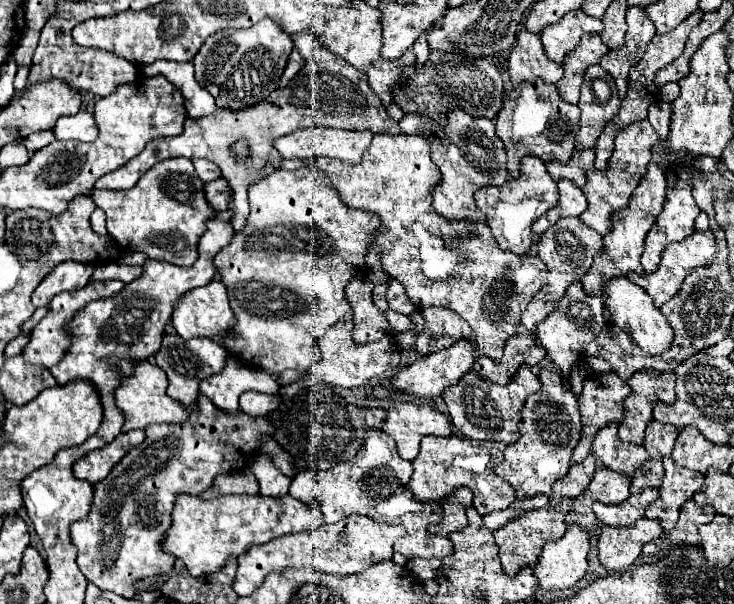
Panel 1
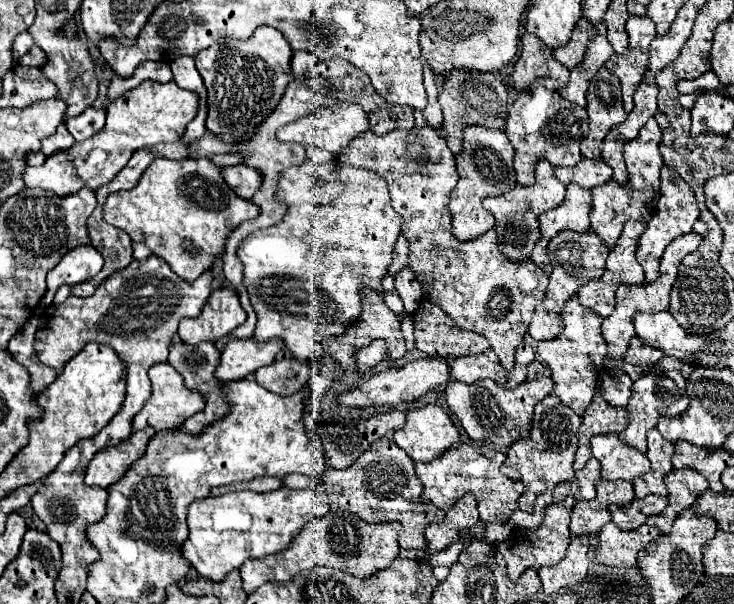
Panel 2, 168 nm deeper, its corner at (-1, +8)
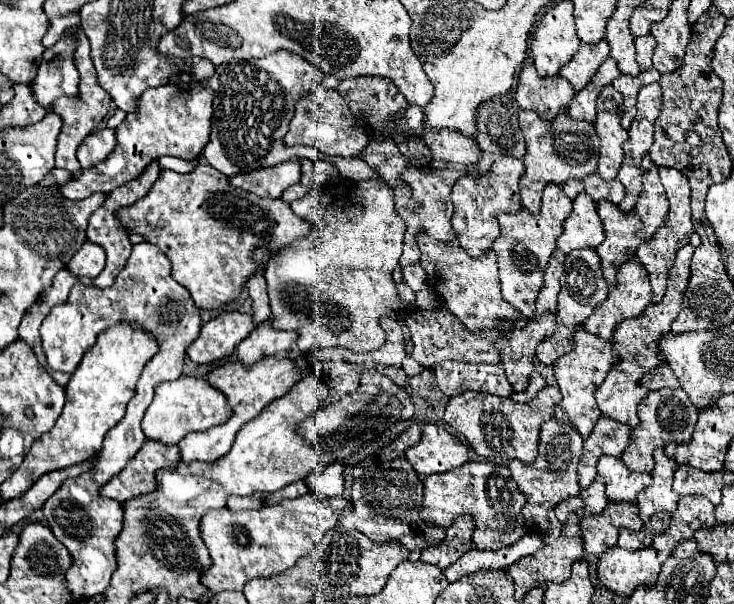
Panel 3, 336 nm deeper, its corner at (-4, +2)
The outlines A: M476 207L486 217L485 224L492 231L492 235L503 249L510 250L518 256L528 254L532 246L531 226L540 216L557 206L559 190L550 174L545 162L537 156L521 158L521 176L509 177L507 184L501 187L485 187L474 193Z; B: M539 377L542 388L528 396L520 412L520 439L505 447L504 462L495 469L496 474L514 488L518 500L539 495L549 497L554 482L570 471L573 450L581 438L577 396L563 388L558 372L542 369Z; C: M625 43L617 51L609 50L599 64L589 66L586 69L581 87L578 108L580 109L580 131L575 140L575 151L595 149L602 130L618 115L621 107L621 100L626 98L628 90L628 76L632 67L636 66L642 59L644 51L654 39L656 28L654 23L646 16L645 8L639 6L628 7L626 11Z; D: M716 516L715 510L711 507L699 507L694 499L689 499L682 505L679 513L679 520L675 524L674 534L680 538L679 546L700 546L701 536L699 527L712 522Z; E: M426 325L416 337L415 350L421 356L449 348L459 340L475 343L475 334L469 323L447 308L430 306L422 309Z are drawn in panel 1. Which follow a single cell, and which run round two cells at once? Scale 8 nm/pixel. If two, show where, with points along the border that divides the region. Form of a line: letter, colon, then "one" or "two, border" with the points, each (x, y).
A: one
B: one
C: two, border (598, 65), (612, 78), (618, 96), (621, 99)
D: one
E: one

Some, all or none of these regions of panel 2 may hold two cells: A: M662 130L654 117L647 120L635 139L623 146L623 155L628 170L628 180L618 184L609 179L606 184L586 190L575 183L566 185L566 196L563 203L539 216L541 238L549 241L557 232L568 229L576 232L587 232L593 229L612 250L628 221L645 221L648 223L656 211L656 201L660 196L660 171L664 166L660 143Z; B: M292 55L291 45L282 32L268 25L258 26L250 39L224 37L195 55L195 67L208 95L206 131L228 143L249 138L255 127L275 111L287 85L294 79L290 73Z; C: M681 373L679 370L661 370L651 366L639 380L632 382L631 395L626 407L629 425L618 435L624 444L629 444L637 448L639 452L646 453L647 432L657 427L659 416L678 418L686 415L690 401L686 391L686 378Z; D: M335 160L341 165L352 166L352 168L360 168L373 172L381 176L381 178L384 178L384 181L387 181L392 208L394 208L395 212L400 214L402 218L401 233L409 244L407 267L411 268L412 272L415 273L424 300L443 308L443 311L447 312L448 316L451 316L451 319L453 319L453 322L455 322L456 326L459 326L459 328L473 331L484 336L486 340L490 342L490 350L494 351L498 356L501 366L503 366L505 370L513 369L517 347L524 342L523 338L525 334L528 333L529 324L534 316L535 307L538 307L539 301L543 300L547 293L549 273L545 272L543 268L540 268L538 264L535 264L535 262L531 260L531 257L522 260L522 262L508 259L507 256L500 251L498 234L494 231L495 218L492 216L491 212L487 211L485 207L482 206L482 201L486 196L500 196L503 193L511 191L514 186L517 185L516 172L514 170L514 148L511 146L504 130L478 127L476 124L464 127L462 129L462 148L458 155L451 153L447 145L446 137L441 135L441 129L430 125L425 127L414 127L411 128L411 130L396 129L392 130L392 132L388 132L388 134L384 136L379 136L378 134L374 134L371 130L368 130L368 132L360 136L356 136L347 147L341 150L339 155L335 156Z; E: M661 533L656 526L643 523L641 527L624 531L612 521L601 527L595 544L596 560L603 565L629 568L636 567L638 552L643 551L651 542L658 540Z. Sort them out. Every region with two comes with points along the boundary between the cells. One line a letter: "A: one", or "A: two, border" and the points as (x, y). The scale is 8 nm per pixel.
A: two, border (591, 189), (591, 204), (588, 213), (591, 228)
B: one
C: one
D: two, border (454, 155), (458, 179), (445, 204), (453, 235), (467, 240), (493, 229)
E: one

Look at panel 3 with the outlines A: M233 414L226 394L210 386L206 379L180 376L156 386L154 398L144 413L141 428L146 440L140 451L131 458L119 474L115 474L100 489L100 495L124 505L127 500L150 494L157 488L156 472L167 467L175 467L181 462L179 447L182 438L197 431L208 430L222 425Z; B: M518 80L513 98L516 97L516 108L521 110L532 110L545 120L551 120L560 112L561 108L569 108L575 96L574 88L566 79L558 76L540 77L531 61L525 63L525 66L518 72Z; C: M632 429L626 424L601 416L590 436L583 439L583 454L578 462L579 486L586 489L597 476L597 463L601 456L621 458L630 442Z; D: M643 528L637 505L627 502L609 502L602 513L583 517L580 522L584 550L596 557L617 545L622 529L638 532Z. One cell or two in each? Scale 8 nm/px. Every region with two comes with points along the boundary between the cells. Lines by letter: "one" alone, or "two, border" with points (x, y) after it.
A: two, border (146, 439), (153, 439), (166, 445), (176, 445)
B: one
C: one
D: one

